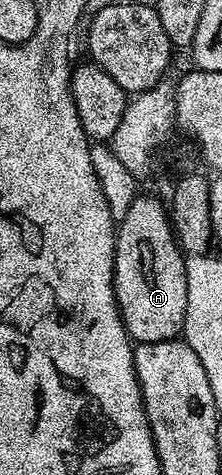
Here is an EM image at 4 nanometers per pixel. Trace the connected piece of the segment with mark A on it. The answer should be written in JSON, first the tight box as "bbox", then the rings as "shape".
{"bbox":[114,195,188,342],"shape":[[[135,195],[114,238],[114,293],[131,341],[164,342],[183,335],[188,310],[186,256],[174,234],[168,208],[154,196]]]}

